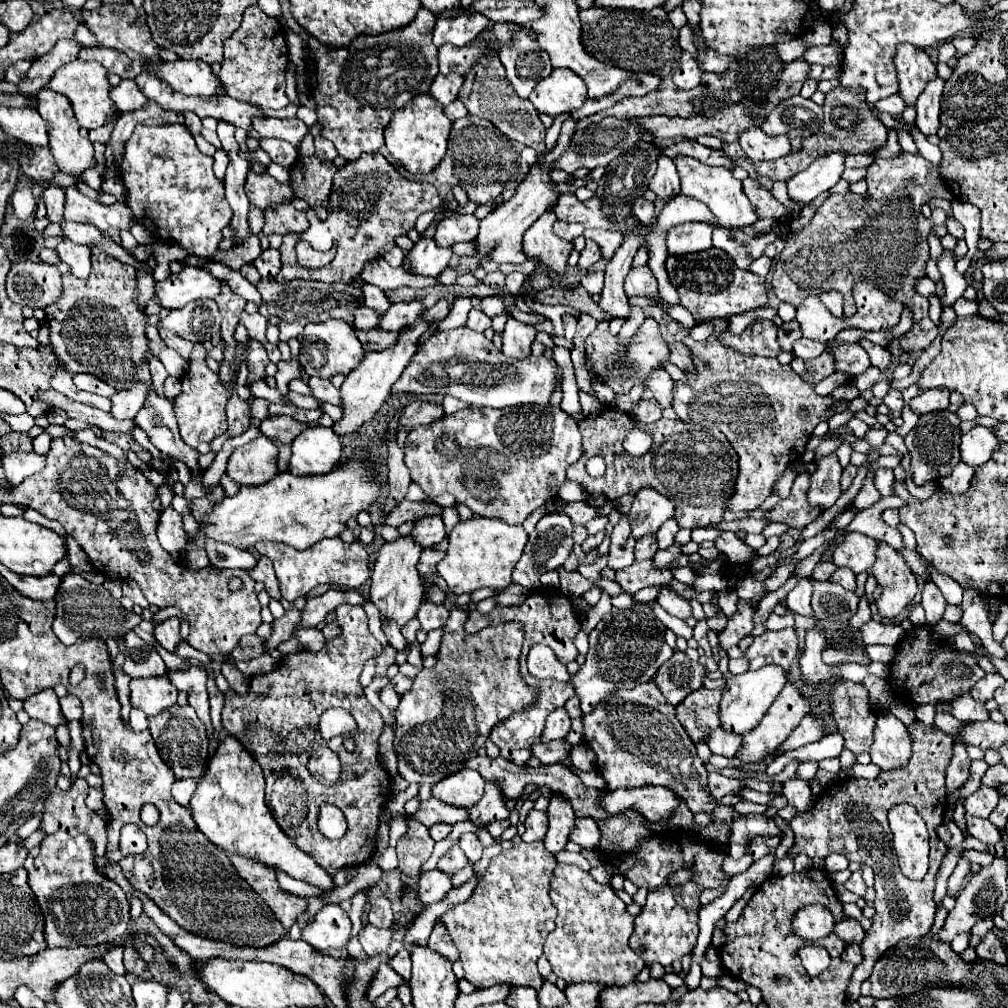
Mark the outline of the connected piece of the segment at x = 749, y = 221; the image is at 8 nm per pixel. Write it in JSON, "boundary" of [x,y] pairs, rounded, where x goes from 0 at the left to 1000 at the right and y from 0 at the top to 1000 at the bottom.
{"boundary":[[[673,154],[669,158],[669,162],[671,162],[673,172],[675,172],[677,191],[685,193],[685,195],[690,195],[692,199],[700,201],[714,225],[738,227],[738,225],[744,225],[752,219],[748,203],[744,201],[744,197],[740,195],[740,191],[736,188],[736,182],[732,178],[728,178],[724,168],[720,168],[720,166],[702,166],[702,164],[694,162],[692,158],[687,158],[687,156],[681,156],[681,154]]]}

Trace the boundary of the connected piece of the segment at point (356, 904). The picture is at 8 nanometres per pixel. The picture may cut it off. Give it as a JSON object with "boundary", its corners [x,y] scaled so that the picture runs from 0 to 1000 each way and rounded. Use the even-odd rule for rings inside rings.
{"boundary":[[[365,882],[361,884],[356,884],[348,892],[349,900],[345,905],[349,916],[349,926],[348,929],[354,929],[359,921],[358,907],[361,902],[361,898],[365,895]]]}

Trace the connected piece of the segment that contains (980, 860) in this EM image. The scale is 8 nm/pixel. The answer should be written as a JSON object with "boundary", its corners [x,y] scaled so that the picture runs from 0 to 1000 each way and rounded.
{"boundary":[[[960,842],[960,844],[956,844],[956,848],[954,848],[956,852],[960,852],[960,854],[964,854],[964,856],[970,856],[970,858],[984,858],[984,846],[976,846],[976,844],[966,844],[966,842]]]}

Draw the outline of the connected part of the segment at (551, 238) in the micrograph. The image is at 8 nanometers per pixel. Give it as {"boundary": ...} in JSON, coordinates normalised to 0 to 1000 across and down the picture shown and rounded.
{"boundary":[[[540,211],[530,219],[530,225],[522,229],[518,245],[524,257],[534,257],[548,271],[558,273],[562,269],[562,259],[567,249],[567,241],[550,233],[548,223],[552,219],[550,211]]]}

